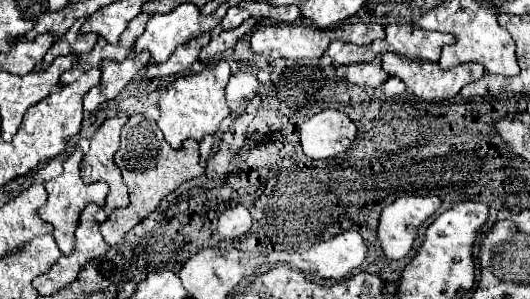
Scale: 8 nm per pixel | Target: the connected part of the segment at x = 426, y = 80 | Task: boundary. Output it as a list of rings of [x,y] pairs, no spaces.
[[[386,53],[382,55],[382,69],[390,75],[390,77],[398,77],[406,83],[406,87],[412,91],[412,95],[416,95],[418,99],[424,101],[446,101],[458,95],[458,91],[468,85],[478,81],[484,75],[484,67],[478,63],[468,63],[468,65],[458,65],[452,69],[440,69],[436,63],[426,63],[426,61],[412,61],[412,59],[402,59],[398,55]]]

